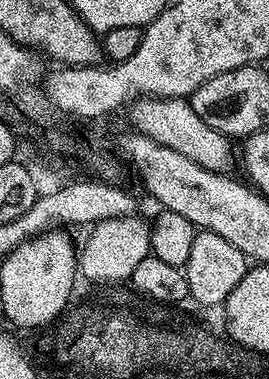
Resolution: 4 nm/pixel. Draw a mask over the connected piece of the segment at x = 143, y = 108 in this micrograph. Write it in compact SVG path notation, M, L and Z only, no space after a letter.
M138 97L127 113L135 132L154 139L154 143L170 147L170 151L178 151L178 155L186 155L186 159L194 159L198 167L206 167L215 173L223 173L229 168L233 142L210 127L210 123L202 123L202 118L194 112L191 100L183 97Z

